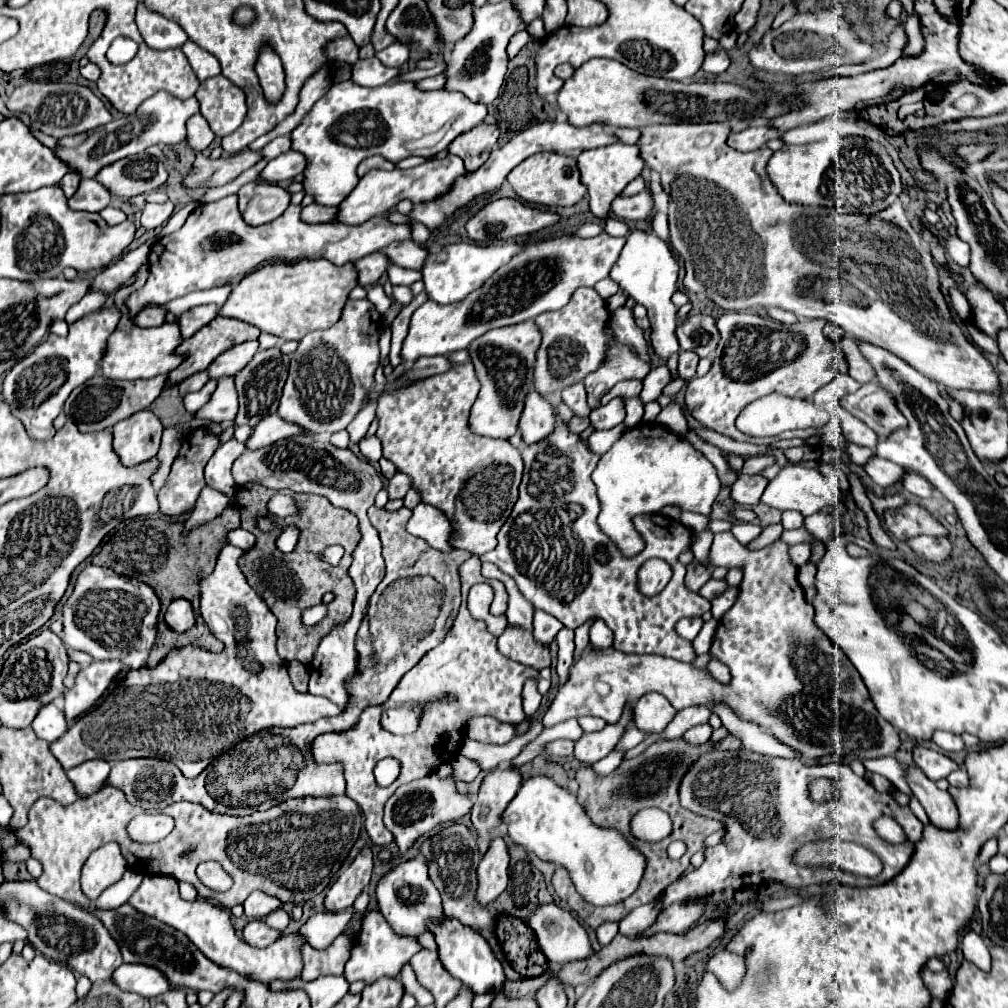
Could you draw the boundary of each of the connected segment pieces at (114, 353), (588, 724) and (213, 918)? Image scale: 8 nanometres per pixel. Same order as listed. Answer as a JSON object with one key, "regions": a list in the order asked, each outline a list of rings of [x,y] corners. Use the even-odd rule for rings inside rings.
{"regions":[[[[142,264],[134,276],[136,276],[134,284],[124,286],[124,288],[120,288],[114,294],[114,304],[122,310],[122,318],[120,318],[120,324],[116,326],[116,330],[112,332],[112,336],[108,338],[108,348],[104,350],[104,356],[100,360],[100,370],[110,380],[138,380],[138,378],[146,378],[144,374],[150,370],[148,368],[150,366],[148,360],[152,360],[152,376],[168,374],[172,368],[178,368],[182,364],[182,360],[184,360],[184,356],[176,356],[174,354],[176,346],[182,342],[180,330],[178,330],[176,324],[170,322],[170,324],[162,324],[158,328],[138,328],[136,324],[132,324],[128,308],[126,308],[126,294],[134,292],[136,288],[140,288],[146,282],[148,266]]],[[[594,716],[580,718],[578,722],[580,722],[580,726],[582,726],[582,730],[584,730],[584,732],[596,732],[596,730],[600,730],[600,728],[604,728],[604,726],[606,726],[606,722],[604,722],[602,718],[594,718]]],[[[144,876],[140,888],[134,894],[134,902],[144,902],[144,906],[140,904],[138,910],[146,916],[152,916],[180,932],[184,932],[196,946],[198,950],[210,958],[214,964],[236,970],[242,976],[252,976],[254,980],[260,980],[264,984],[268,984],[274,978],[298,978],[300,970],[302,970],[302,960],[300,960],[300,946],[304,944],[304,940],[298,934],[288,934],[278,938],[274,944],[270,944],[268,948],[254,948],[248,946],[246,942],[242,942],[236,932],[234,926],[230,922],[230,916],[224,908],[218,908],[202,898],[194,900],[194,902],[186,902],[180,898],[178,894],[178,882],[172,876]],[[146,896],[146,900],[136,900],[136,898]]]]}

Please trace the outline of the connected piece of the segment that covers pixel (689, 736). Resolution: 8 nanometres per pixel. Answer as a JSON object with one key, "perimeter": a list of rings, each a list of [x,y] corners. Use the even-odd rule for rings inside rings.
{"perimeter":[[[698,724],[698,726],[690,728],[690,730],[684,734],[684,738],[686,738],[688,742],[692,742],[692,744],[702,744],[702,742],[706,742],[706,740],[712,736],[712,732],[714,732],[714,728],[712,728],[710,724]]]}

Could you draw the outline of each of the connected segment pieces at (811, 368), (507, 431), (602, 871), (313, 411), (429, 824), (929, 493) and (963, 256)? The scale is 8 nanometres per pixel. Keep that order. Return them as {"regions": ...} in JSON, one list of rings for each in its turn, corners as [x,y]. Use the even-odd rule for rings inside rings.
{"regions":[[[[726,312],[718,318],[716,326],[720,332],[720,344],[716,348],[716,358],[702,378],[692,378],[686,388],[686,408],[690,414],[702,422],[706,428],[730,436],[732,440],[750,442],[750,444],[770,444],[782,438],[810,438],[819,435],[821,444],[830,445],[840,452],[846,450],[848,442],[844,440],[844,432],[840,424],[832,424],[832,434],[824,435],[822,428],[808,428],[784,432],[778,438],[750,438],[736,428],[738,412],[772,392],[782,392],[790,398],[810,398],[818,388],[828,384],[836,372],[846,374],[848,366],[838,350],[838,346],[822,334],[824,320],[808,320],[786,326],[782,322],[762,318],[758,314],[742,314],[742,312]]],[[[534,320],[524,324],[512,324],[508,328],[494,328],[484,336],[478,336],[468,346],[470,360],[476,368],[476,376],[482,384],[480,398],[472,406],[470,428],[488,438],[512,438],[518,430],[518,420],[524,410],[524,398],[532,386],[534,360],[540,346],[540,332]]],[[[546,776],[528,778],[502,818],[508,822],[512,842],[534,852],[544,862],[566,868],[578,894],[592,906],[612,906],[626,900],[642,880],[646,868],[644,854],[638,852],[622,832],[616,832],[616,828],[592,824],[576,796]]],[[[348,300],[340,320],[328,330],[306,334],[290,360],[290,374],[280,398],[278,416],[314,436],[346,428],[364,406],[380,364],[380,312],[370,300]]],[[[430,774],[422,780],[400,786],[384,806],[384,826],[394,834],[394,840],[402,854],[408,852],[420,836],[430,832],[434,826],[456,820],[468,814],[472,808],[472,800],[454,790],[454,784],[448,780],[438,780],[436,774]]],[[[908,472],[908,474],[902,476],[902,488],[908,494],[918,496],[918,498],[932,498],[932,496],[936,496],[936,488],[926,478],[922,478],[920,474],[914,474],[914,472]]],[[[957,236],[948,237],[946,239],[946,256],[952,262],[956,262],[958,266],[968,266],[968,260],[970,260],[970,247],[965,244]]]]}

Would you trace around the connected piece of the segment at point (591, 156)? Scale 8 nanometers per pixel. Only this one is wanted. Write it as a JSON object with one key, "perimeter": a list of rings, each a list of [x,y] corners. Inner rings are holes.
{"perimeter":[[[616,142],[612,146],[604,146],[604,148],[594,148],[594,150],[586,150],[578,156],[578,170],[580,170],[580,182],[588,188],[590,194],[590,212],[596,218],[606,218],[608,210],[610,210],[610,202],[634,180],[640,176],[640,170],[644,168],[644,162],[638,154],[638,146],[636,144],[622,144]]]}

